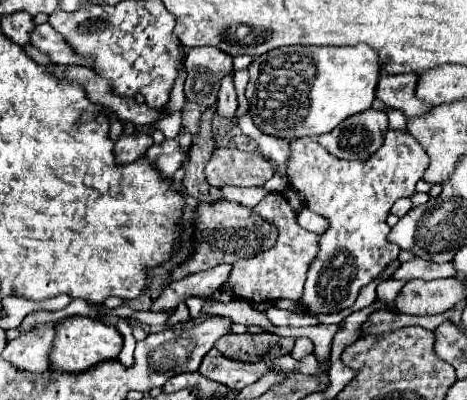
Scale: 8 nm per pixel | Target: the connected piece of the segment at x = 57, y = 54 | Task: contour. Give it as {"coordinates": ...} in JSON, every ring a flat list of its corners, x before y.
{"coordinates":[[42,23,42,25,36,25,32,29,32,39,30,43,40,49,42,53,46,53,50,57,50,61,54,63,66,63,66,65,86,65,90,67,92,65,92,59,84,59,84,57,78,57,76,53,72,53,72,49,66,45,66,41,62,39,62,35,52,29,50,23]]}

